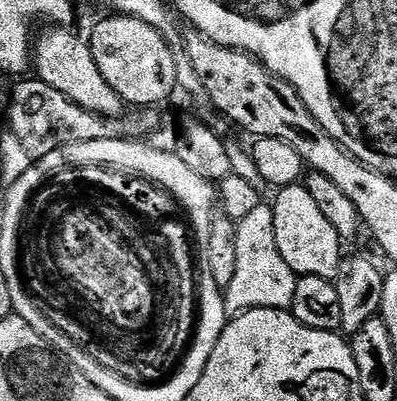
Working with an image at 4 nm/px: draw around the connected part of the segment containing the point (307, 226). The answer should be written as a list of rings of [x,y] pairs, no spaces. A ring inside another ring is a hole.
[[[295,184],[283,186],[272,199],[274,208],[274,227],[276,228],[276,248],[280,248],[280,256],[288,263],[288,268],[299,276],[318,276],[320,278],[334,279],[338,275],[338,269],[344,257],[344,243],[340,236],[336,236],[336,228],[320,212],[320,207],[312,200],[312,192],[306,190],[305,185]]]

